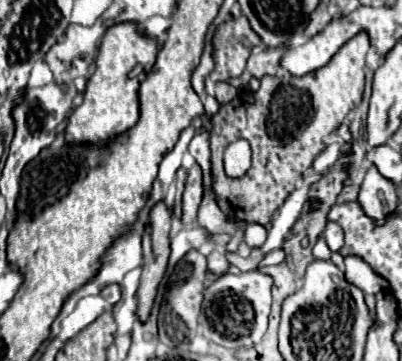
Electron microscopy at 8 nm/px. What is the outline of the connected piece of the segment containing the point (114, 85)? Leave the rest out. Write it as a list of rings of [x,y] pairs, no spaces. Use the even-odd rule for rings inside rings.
[[[120,23],[110,27],[102,39],[102,45],[96,57],[96,71],[86,85],[84,101],[70,115],[70,121],[66,127],[66,139],[74,143],[82,143],[82,141],[98,143],[98,141],[108,141],[110,137],[134,127],[140,115],[138,87],[142,79],[152,71],[158,49],[160,49],[158,39],[140,31],[136,23]],[[138,65],[142,67],[142,73],[132,77]]]

